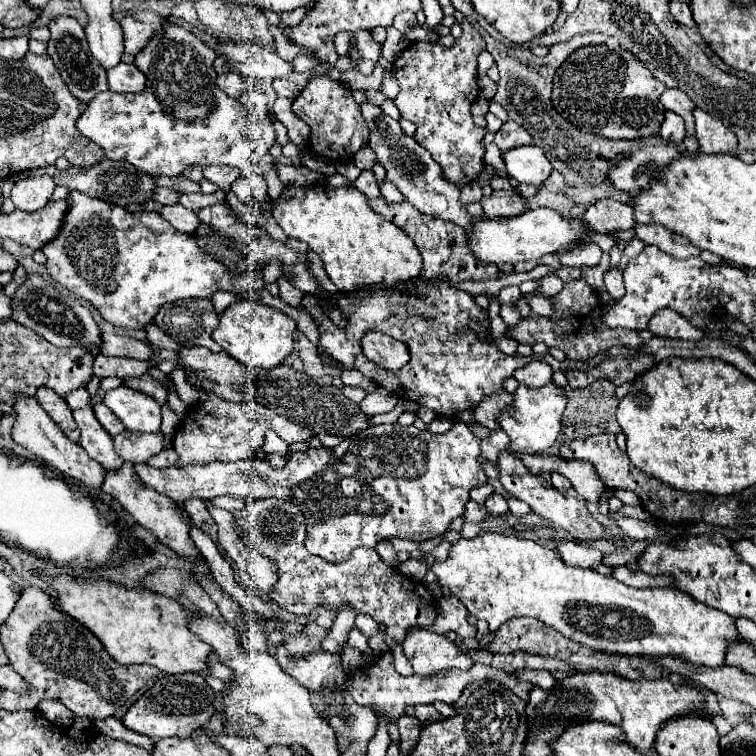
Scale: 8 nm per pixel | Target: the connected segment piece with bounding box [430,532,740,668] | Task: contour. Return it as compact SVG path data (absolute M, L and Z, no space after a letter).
M484 532L472 540L460 538L452 544L444 562L434 562L430 570L436 574L438 584L448 588L472 616L486 620L490 630L496 632L504 622L512 618L536 618L546 626L552 626L562 636L582 646L604 650L610 654L652 654L652 656L680 656L692 664L724 666L724 654L728 642L740 638L734 628L734 618L722 610L696 602L690 594L676 588L632 588L612 576L602 576L594 570L582 570L568 566L560 554L540 542L508 536L498 532Z

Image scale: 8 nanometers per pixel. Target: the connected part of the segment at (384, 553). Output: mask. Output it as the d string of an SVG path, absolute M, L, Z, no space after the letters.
M382 540L380 546L376 546L376 552L380 554L380 558L382 558L388 566L398 566L398 564L400 564L400 562L398 562L398 556L396 556L396 552L394 552L394 548L392 548L386 540Z

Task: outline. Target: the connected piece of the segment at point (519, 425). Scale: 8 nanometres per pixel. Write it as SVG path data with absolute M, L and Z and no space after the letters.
M550 382L542 388L528 388L528 386L518 386L516 396L514 396L514 406L516 412L500 412L498 422L502 430L510 436L510 450L520 452L520 454L546 454L548 448L556 442L562 430L562 414L566 410L566 394L564 388Z

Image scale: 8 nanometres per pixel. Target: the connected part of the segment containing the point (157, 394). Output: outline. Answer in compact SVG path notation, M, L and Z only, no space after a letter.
M144 374L140 378L124 378L122 384L132 388L132 390L138 390L138 392L144 392L144 394L156 398L160 404L166 404L168 394L166 394L164 384L160 380L156 380L156 378L152 378L150 374Z

